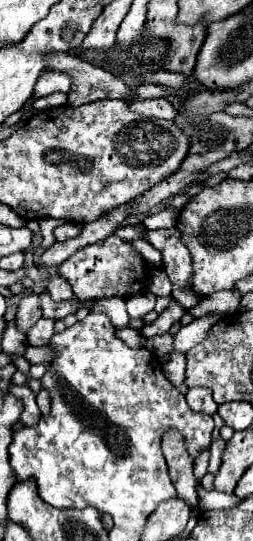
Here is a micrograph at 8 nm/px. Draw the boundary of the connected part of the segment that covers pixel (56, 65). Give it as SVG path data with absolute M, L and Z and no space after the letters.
M51 54L47 60L47 68L55 72L65 72L71 76L71 92L67 100L69 106L83 106L105 98L117 98L117 100L123 98L129 102L129 94L133 88L125 84L125 80L77 56Z

